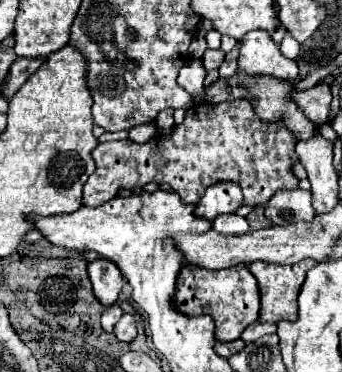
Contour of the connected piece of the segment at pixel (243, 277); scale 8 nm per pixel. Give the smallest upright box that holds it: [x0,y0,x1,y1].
[175,265,259,341]

